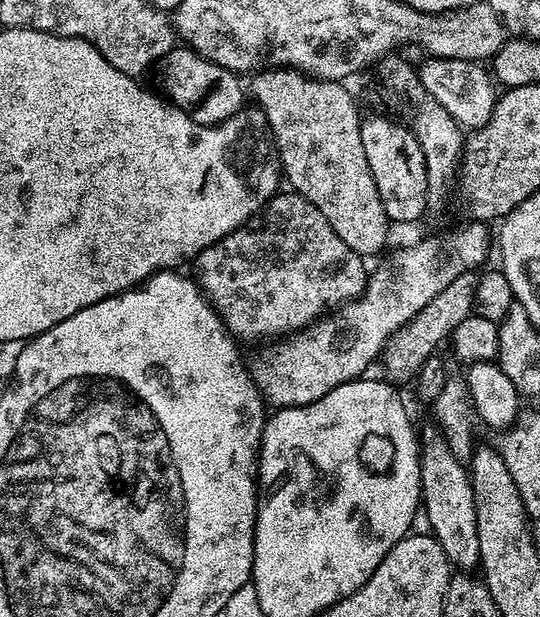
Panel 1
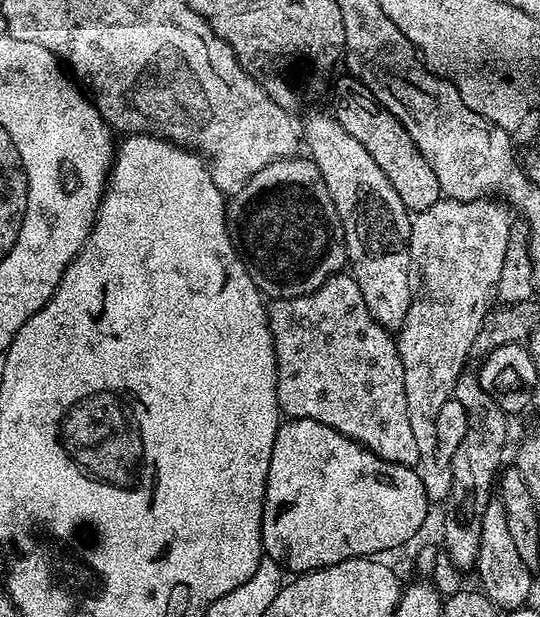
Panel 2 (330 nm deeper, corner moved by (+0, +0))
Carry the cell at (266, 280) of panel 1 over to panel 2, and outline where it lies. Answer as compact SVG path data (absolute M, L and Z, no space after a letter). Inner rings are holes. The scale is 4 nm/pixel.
M341 270L313 292L273 299L267 309L272 344L276 348L276 397L281 413L293 420L321 420L384 460L415 465L420 455L406 410L404 367L398 340L370 314L370 306L366 306L356 279Z

